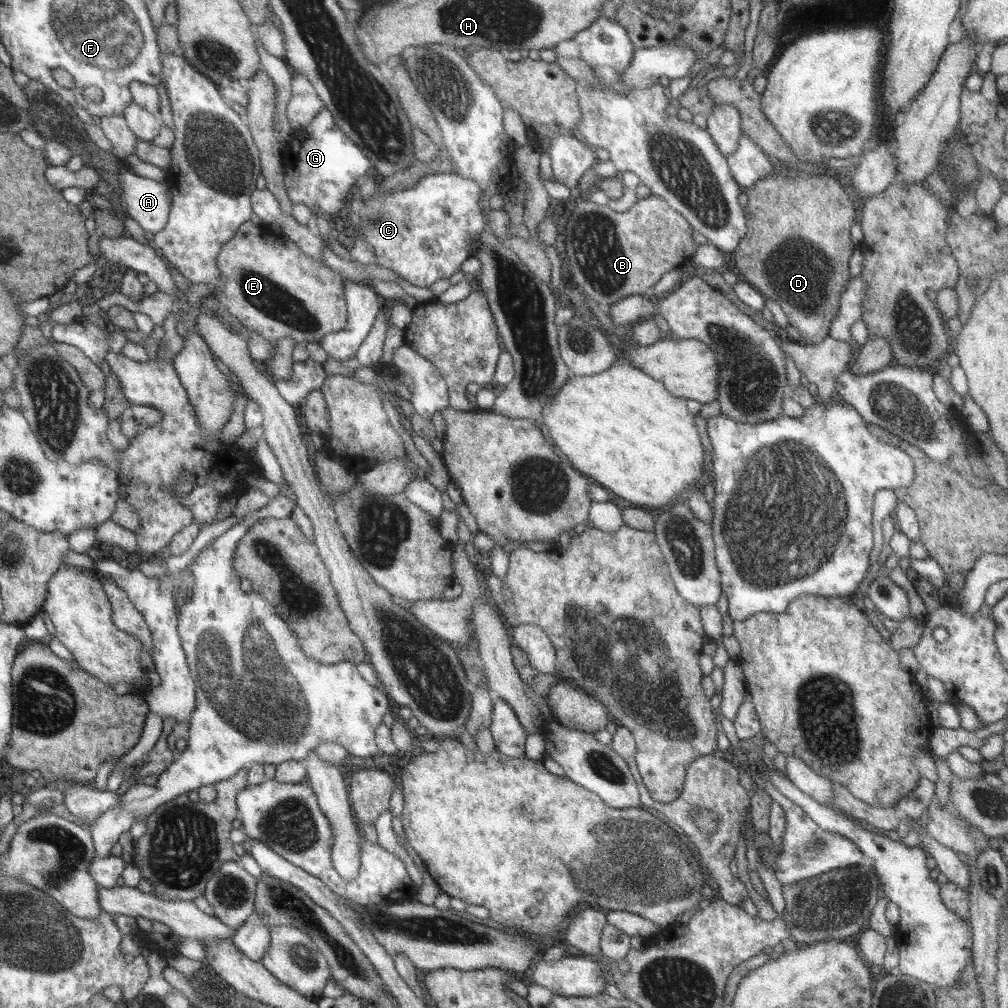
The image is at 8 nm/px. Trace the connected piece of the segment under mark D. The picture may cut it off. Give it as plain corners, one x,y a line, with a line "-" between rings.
793,171
790,179
774,174
757,180
746,194
747,231
734,251
734,264
740,271
741,279
782,307
788,322
800,333
803,342
818,344
829,336
832,320
838,314
839,296
847,289
851,279
849,260
856,249
851,239
851,228
856,223
852,192
840,185
838,176
831,178
828,174
816,172
808,175

